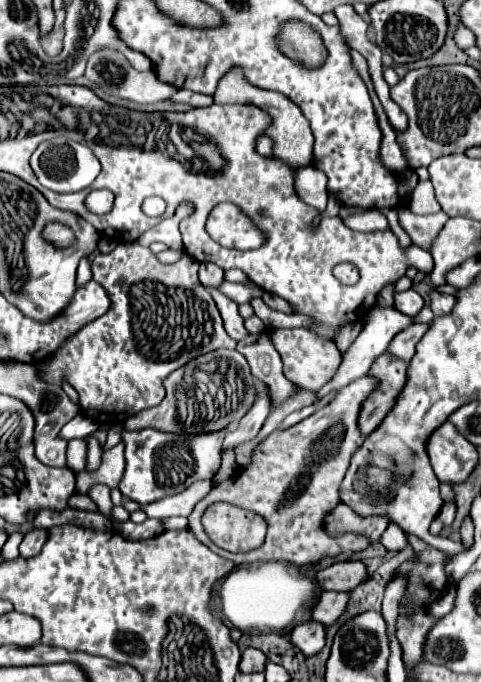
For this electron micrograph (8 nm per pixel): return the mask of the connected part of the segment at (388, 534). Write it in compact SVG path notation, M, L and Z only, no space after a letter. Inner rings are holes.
M389 525L383 533L383 537L379 539L379 543L383 543L383 547L387 551L399 551L403 547L407 547L407 539L405 539L405 533L403 529L399 529L397 525Z

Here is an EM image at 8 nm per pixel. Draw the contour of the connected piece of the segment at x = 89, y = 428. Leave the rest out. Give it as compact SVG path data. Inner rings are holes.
M77 413L69 423L63 425L63 429L59 431L59 437L65 439L65 441L71 441L75 437L85 439L85 437L93 435L97 429L99 429L99 423L93 417L83 415L83 413Z

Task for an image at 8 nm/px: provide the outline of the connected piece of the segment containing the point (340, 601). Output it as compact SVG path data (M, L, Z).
M323 591L317 605L311 609L311 617L323 625L331 625L347 607L349 593L335 593L335 591Z

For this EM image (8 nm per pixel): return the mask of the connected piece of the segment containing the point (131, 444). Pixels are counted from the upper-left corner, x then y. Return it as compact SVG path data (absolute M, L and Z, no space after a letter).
M141 429L141 431L121 431L121 439L125 443L125 473L119 483L119 491L141 505L159 501L163 497L181 493L191 483L199 479L209 479L219 471L221 465L221 445L227 429L221 433L199 433L199 435L175 435L163 433L157 429Z

